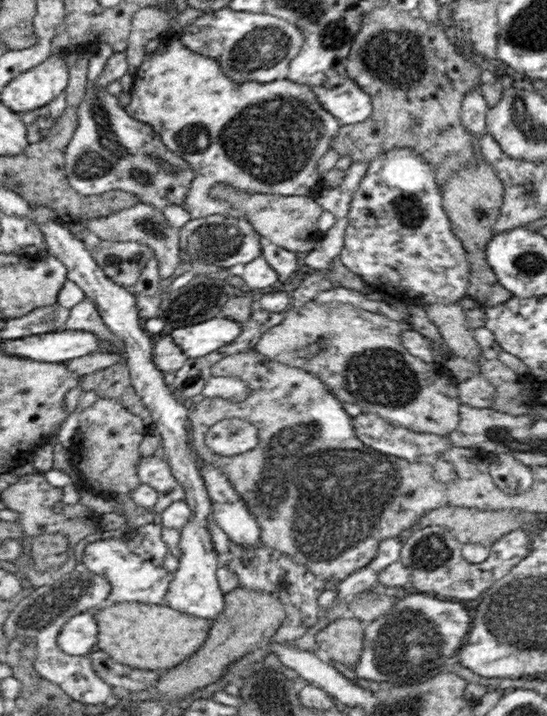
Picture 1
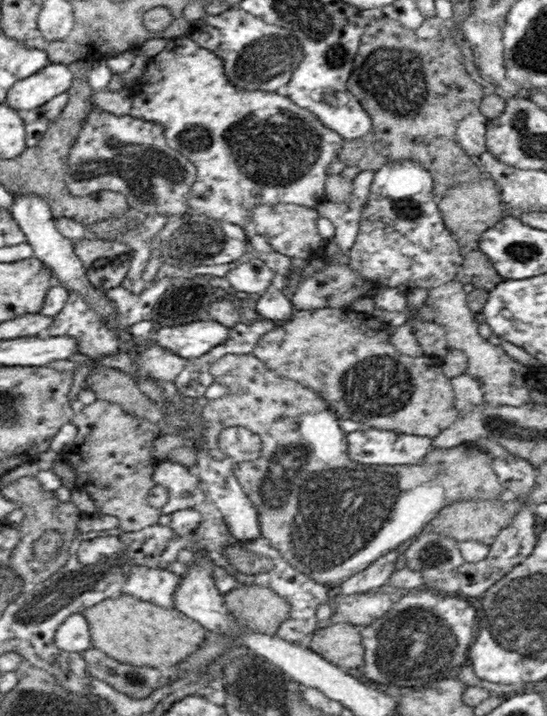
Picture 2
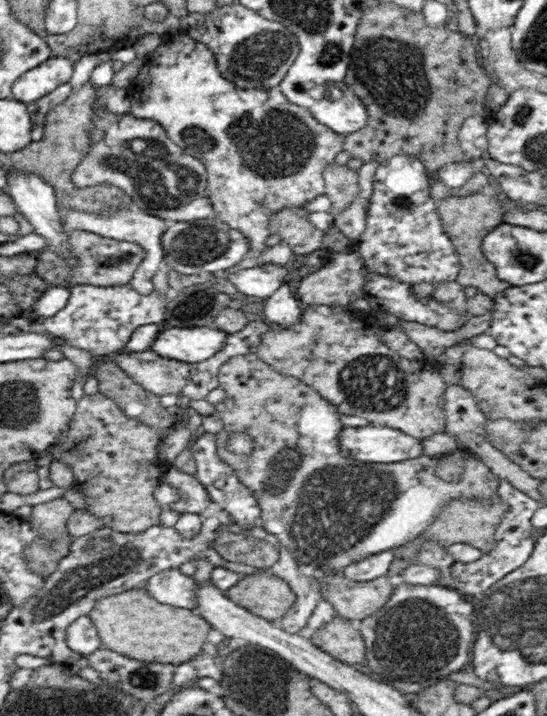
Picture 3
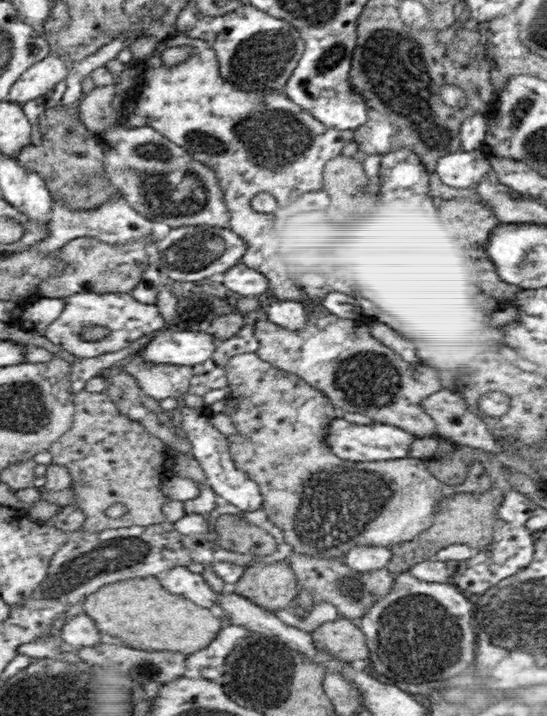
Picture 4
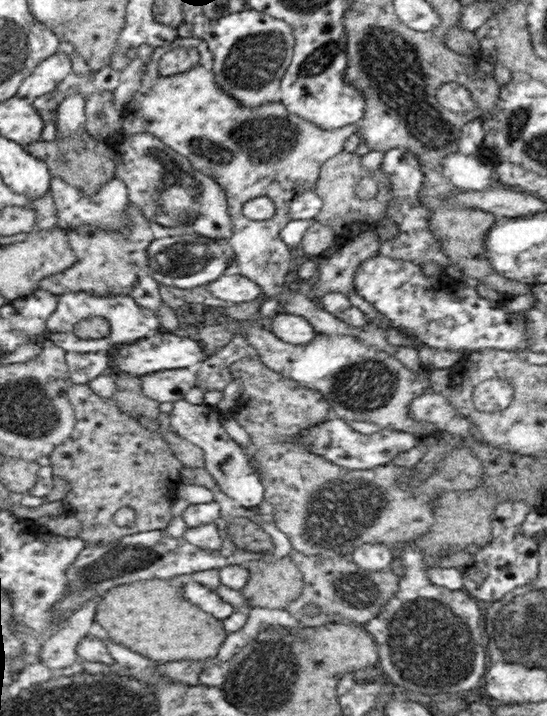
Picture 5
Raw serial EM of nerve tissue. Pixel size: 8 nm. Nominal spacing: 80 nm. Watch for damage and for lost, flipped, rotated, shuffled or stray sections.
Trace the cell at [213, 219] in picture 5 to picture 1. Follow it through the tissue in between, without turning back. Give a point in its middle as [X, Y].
[111, 151]

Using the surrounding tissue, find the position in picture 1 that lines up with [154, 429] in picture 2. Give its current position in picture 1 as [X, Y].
[149, 428]

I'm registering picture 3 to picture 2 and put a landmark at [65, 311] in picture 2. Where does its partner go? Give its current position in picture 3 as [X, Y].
[67, 306]

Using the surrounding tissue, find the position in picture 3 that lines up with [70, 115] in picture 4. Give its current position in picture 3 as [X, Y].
[74, 112]

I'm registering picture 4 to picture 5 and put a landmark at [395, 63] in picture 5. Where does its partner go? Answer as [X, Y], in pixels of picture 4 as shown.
[399, 67]

